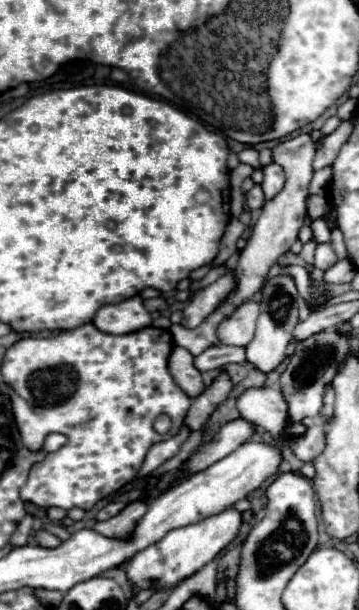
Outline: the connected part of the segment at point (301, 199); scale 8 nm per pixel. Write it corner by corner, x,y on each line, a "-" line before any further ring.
303,133
303,135
297,135
293,139
281,141
275,147
273,161
279,163
285,169
285,187
281,189
281,193
277,193
273,199
269,199
263,205
261,217
257,219
257,223
253,227
253,233
251,233
251,239
247,241
247,247
243,249
243,253
239,257
239,263
237,263
237,269
235,269
237,289
199,327
195,327
191,331
173,331
173,327
171,327
171,335
173,335
175,345
183,345
191,353
203,353
209,345
217,345
219,343
217,325
227,315
231,315
237,305
241,305
243,301
253,297
263,287
271,265
277,261
279,255
287,253
291,249
291,245
297,241
299,227
303,225
303,219
305,219
305,213
307,213
307,195
309,195
309,183
311,183
311,177
313,177
313,167
311,167
313,157
315,157
315,145
313,145
313,139
311,139
309,133

